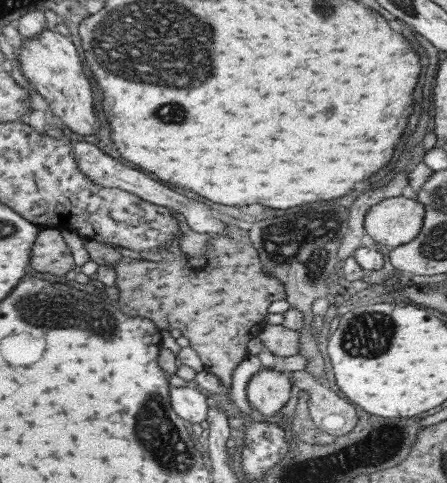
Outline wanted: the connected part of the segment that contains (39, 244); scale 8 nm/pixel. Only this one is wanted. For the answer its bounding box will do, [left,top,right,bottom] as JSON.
[29,228,74,276]

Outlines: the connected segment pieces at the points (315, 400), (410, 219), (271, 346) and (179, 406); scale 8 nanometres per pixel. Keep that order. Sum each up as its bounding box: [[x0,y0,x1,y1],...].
[[288,370,357,437],[362,195,424,247],[256,325,299,358],[169,385,206,424]]

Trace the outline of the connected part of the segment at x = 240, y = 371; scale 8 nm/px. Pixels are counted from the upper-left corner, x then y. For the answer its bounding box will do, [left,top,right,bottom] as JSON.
[230,355,261,414]

